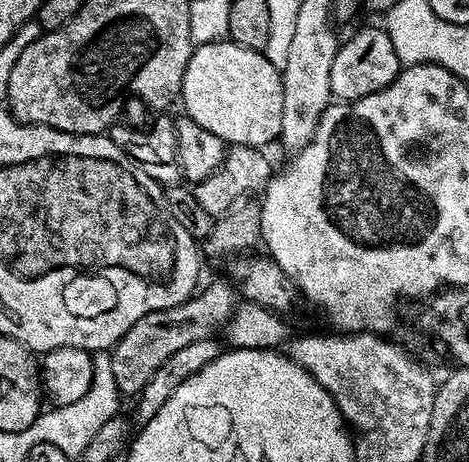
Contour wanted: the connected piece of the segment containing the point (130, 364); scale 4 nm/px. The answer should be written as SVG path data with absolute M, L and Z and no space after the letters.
M222 279L207 287L205 284L188 301L172 309L160 309L140 317L140 321L136 321L136 325L132 325L132 329L128 329L128 333L124 333L114 344L109 352L112 377L116 377L116 385L123 396L137 396L144 385L148 385L148 377L152 377L152 373L156 373L156 369L160 369L160 365L164 365L164 361L172 357L172 353L192 341L217 336L225 328L230 316L234 314L236 288L233 283Z

